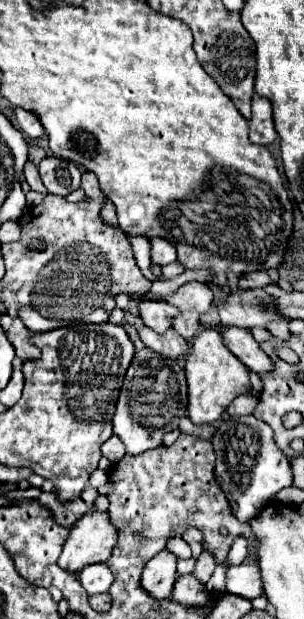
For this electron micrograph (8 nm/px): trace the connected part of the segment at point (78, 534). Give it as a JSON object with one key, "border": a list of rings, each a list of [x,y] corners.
{"border":[[[90,512],[82,516],[70,530],[58,566],[66,572],[78,574],[84,566],[106,562],[118,532],[112,528],[106,512]]]}

